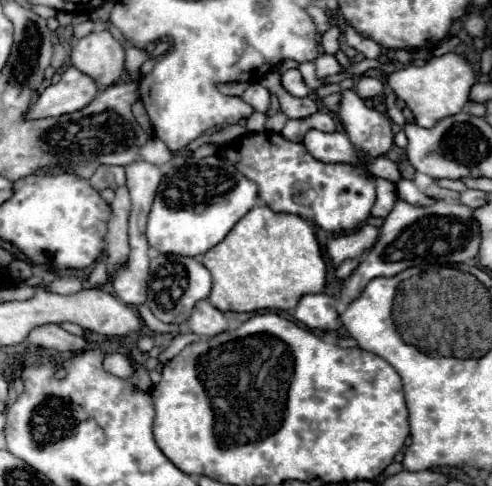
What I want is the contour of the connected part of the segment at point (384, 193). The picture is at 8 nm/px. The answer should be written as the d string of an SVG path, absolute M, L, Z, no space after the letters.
M372 177L372 181L376 183L376 193L378 193L378 199L374 205L374 215L378 215L378 217L388 215L396 203L396 199L398 199L396 185L386 181L386 179L378 179L378 177Z

